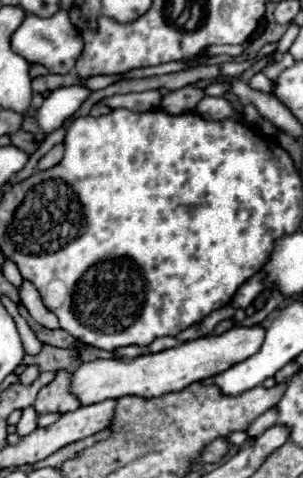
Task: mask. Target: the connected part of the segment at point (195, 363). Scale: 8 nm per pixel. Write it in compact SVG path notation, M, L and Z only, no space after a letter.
M233 326L221 336L205 336L191 342L183 342L175 348L157 354L145 354L131 362L121 362L121 360L85 362L71 374L71 390L77 394L83 406L97 404L107 398L123 398L131 394L153 398L167 392L177 392L193 382L217 376L229 370L231 366L247 360L249 356L257 354L263 340L265 340L263 326Z

